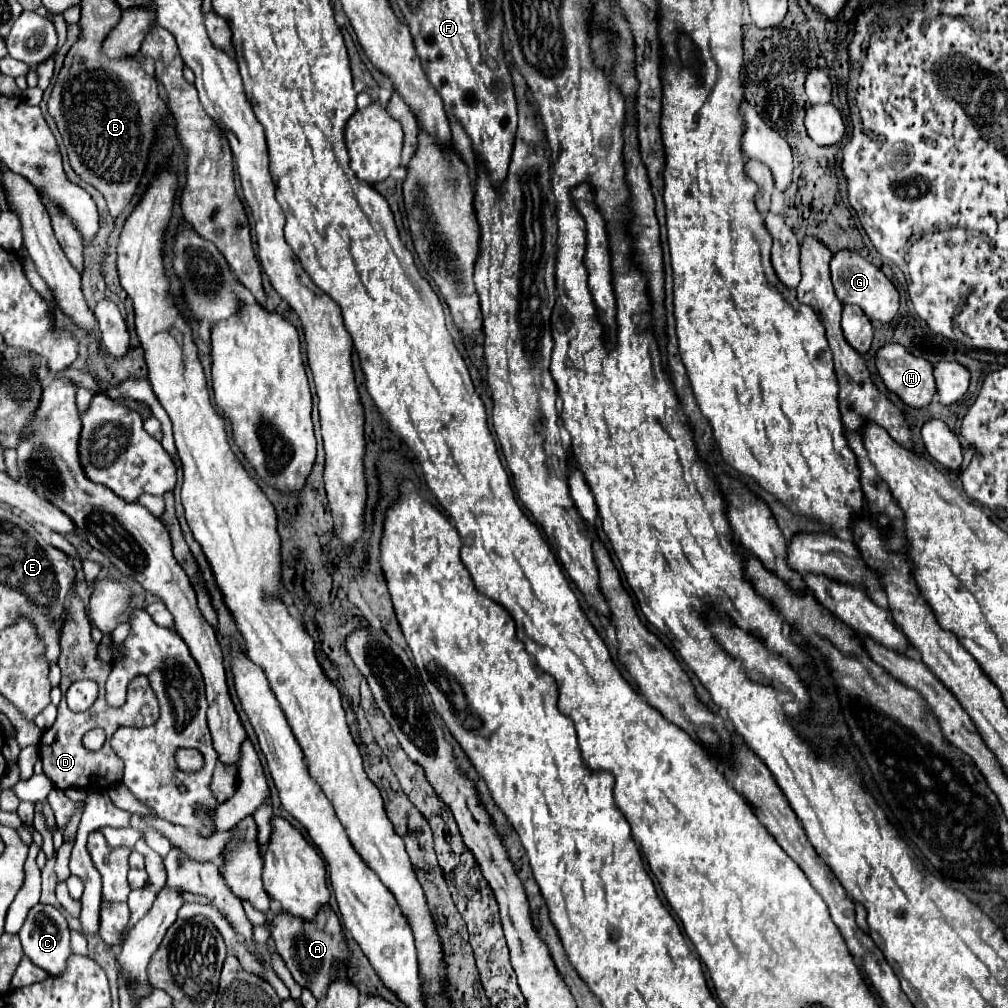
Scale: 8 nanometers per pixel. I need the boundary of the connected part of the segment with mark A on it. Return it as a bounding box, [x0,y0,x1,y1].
[269,906,347,998]

